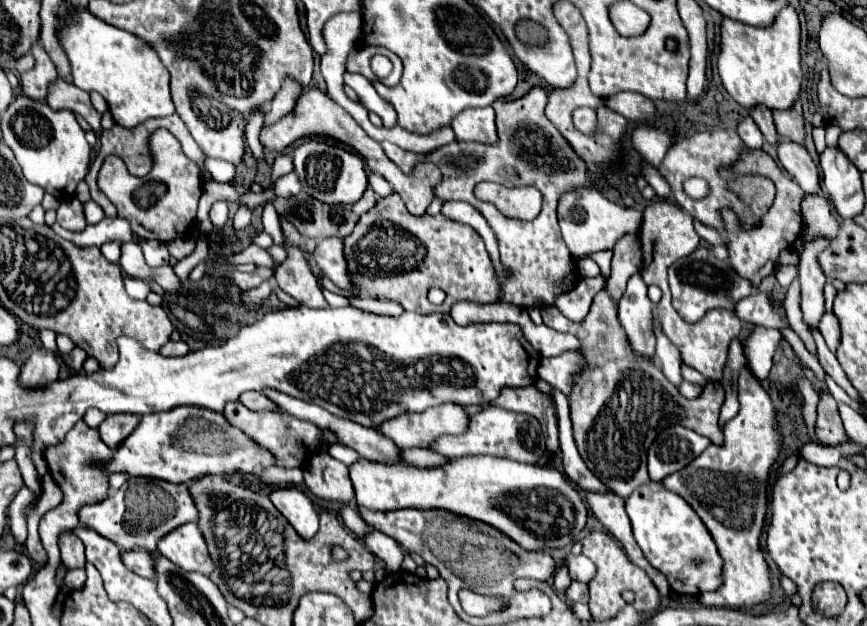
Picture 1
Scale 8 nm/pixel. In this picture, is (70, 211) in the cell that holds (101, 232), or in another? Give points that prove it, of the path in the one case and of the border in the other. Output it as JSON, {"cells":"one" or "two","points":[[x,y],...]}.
{"cells":"two","points":[[57,221],[64,229],[73,232],[84,231],[87,224]]}

